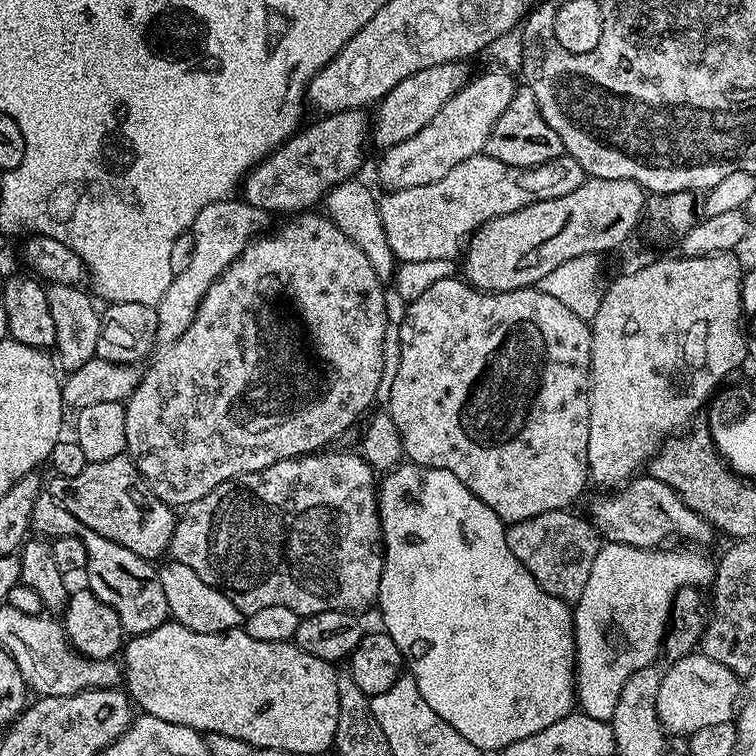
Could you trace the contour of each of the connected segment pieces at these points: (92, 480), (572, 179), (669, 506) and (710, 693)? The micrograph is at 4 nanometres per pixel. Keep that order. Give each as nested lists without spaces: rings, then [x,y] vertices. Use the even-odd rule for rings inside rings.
[[[125,454],[106,458],[106,462],[88,464],[82,470],[82,474],[74,474],[74,478],[53,475],[51,479],[52,495],[60,499],[62,506],[66,506],[66,510],[70,510],[70,514],[74,514],[78,522],[82,522],[85,528],[102,534],[102,538],[110,538],[110,542],[118,542],[118,546],[126,546],[126,550],[134,550],[134,554],[153,562],[159,561],[159,556],[163,552],[165,555],[171,549],[172,535],[178,519],[177,513],[173,505],[162,502],[153,494],[131,456]]]
[[[481,154],[474,158],[466,158],[466,162],[458,162],[450,174],[438,178],[438,182],[430,182],[426,186],[410,186],[406,190],[389,191],[379,197],[379,211],[382,227],[386,232],[386,241],[397,261],[430,262],[430,258],[442,258],[455,261],[461,255],[473,232],[477,232],[486,222],[499,216],[514,214],[534,202],[546,202],[550,198],[562,198],[562,194],[570,194],[570,190],[578,190],[586,178],[582,166],[567,154],[554,158],[545,164],[533,168],[506,166],[506,162],[498,162],[498,158],[490,158]]]
[[[651,474],[637,475],[627,484],[600,495],[604,496],[593,498],[587,515],[592,527],[607,543],[635,548],[660,548],[669,543],[667,540],[672,535],[676,535],[684,539],[681,541],[704,546],[700,544],[708,544],[712,536],[714,537],[712,525],[701,520],[698,514],[694,514],[694,510],[690,510],[690,506],[686,506],[682,498],[678,498],[676,491],[666,486],[666,482],[658,482],[658,478]]]
[[[693,650],[689,656],[676,660],[664,672],[660,685],[655,685],[656,716],[665,733],[681,738],[693,736],[706,726],[721,722],[733,723],[738,715],[738,705],[742,700],[742,680],[726,666],[706,658],[703,652]]]

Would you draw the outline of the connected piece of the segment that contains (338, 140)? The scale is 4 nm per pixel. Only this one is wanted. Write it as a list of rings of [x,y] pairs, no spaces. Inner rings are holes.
[[[363,108],[321,115],[312,125],[301,127],[285,144],[280,144],[247,173],[242,181],[242,198],[255,208],[270,214],[299,214],[317,207],[340,183],[357,175],[364,160],[364,143],[370,140],[370,116]]]

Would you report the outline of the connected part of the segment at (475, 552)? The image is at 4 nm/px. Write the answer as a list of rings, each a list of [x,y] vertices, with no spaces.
[[[411,462],[401,463],[392,469],[378,484],[378,511],[382,525],[382,539],[384,542],[384,569],[378,597],[378,609],[384,619],[383,631],[390,638],[394,638],[394,646],[406,661],[407,675],[414,678],[422,697],[426,700],[430,710],[438,714],[438,718],[448,722],[458,730],[466,742],[472,743],[484,754],[499,753],[510,742],[518,742],[522,738],[530,738],[530,734],[538,734],[546,730],[558,718],[566,718],[577,707],[576,698],[576,637],[572,635],[573,609],[569,601],[559,600],[554,594],[542,590],[538,582],[510,554],[510,546],[506,546],[506,525],[503,520],[486,506],[471,492],[450,470],[437,468],[423,468],[420,464]]]

